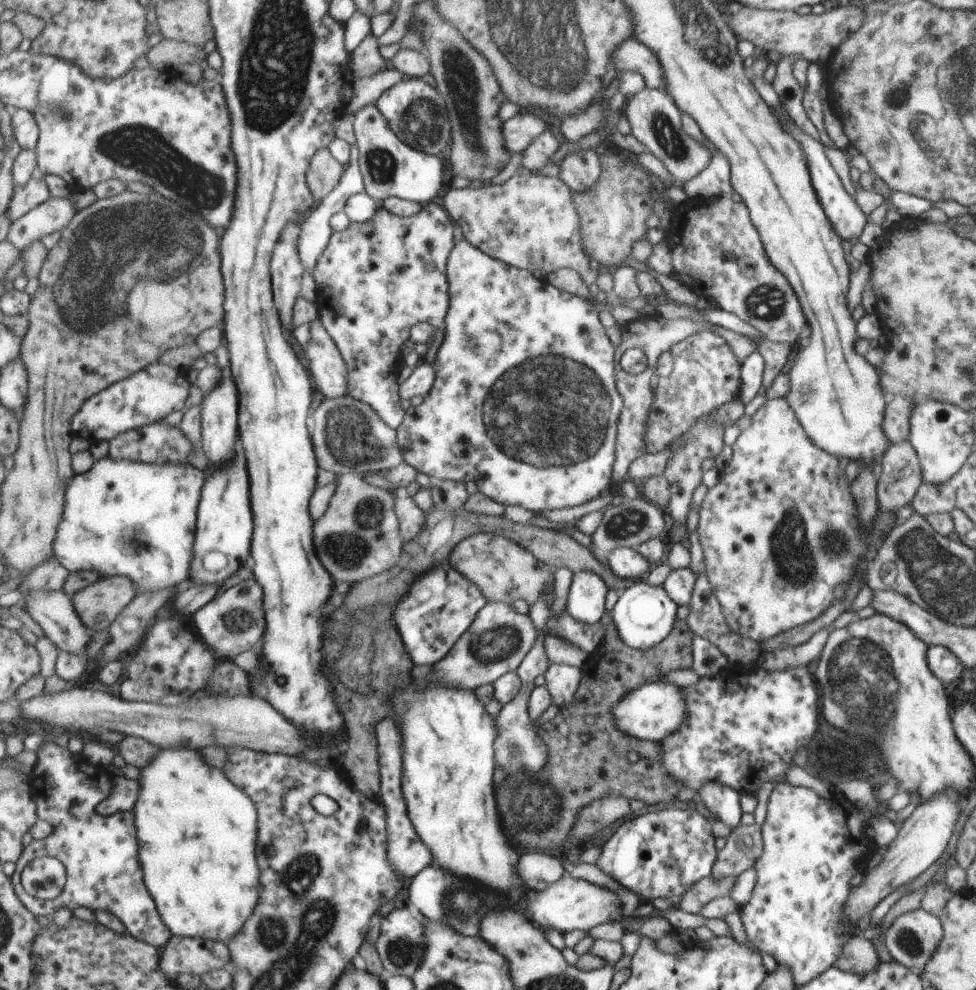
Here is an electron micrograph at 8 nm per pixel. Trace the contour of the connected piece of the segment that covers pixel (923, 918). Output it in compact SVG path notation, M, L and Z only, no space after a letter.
M919 908L896 917L884 933L885 948L891 959L918 973L925 968L928 960L936 952L944 931L939 917Z

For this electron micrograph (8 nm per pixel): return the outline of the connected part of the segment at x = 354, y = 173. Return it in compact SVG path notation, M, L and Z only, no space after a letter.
M356 143L350 144L349 146L351 146L351 156L349 156L349 164L347 164L345 168L341 182L339 182L337 188L334 188L327 197L310 210L305 220L302 220L298 249L304 270L307 273L312 273L317 268L317 265L320 263L322 252L326 249L326 246L330 243L334 235L335 231L333 230L333 226L331 226L331 218L333 218L337 212L346 210L347 201L353 195L356 195L357 192L363 193L366 190L364 174L359 164L359 147Z

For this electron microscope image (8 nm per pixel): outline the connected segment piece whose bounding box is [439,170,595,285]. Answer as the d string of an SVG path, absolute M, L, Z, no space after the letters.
M523 170L501 185L448 189L439 201L452 220L463 230L463 238L489 256L520 269L539 270L545 274L567 267L576 270L586 285L595 282L595 270L587 264L587 258L579 244L579 214L575 214L575 208L571 204L571 192L558 176L548 177Z

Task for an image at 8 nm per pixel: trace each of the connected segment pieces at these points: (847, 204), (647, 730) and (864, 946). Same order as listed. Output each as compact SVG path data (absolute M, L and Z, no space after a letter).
M784 124L784 129L791 135L798 143L801 143L802 151L807 156L807 165L809 173L811 173L811 186L819 197L820 204L823 206L824 212L827 214L829 224L836 231L836 235L841 237L841 240L847 242L855 242L865 226L865 215L853 198L849 198L849 194L843 190L837 174L833 172L831 164L827 162L827 158L821 152L821 144L815 142L810 136L807 136L801 129L798 129L794 124Z
M663 681L641 685L641 688L625 695L612 713L623 734L658 743L675 733L688 716L684 692L678 686Z
M858 933L842 944L835 966L841 971L866 973L873 970L877 963L879 959L871 943Z

